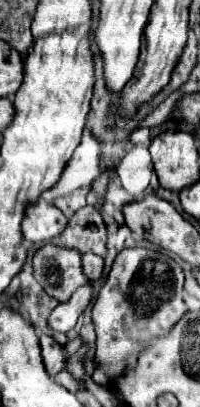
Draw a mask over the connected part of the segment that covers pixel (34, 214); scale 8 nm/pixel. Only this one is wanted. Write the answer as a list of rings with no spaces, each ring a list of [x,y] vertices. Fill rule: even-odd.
[[[37,198],[35,202],[31,202],[25,208],[25,218],[21,222],[21,230],[23,230],[23,238],[29,242],[49,242],[51,238],[55,238],[59,232],[63,232],[67,218],[63,216],[63,212],[59,208],[55,208],[53,204],[45,202],[43,198]]]

